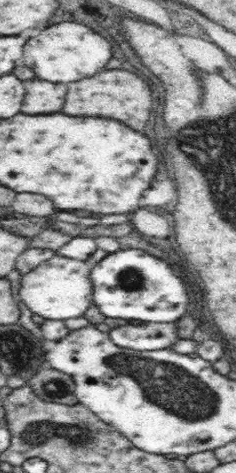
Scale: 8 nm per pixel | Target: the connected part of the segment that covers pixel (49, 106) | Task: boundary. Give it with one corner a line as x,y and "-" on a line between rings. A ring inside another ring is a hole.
41,78
25,82
25,102
23,112
25,114
53,114
63,108
67,88
65,84
53,84
45,82

